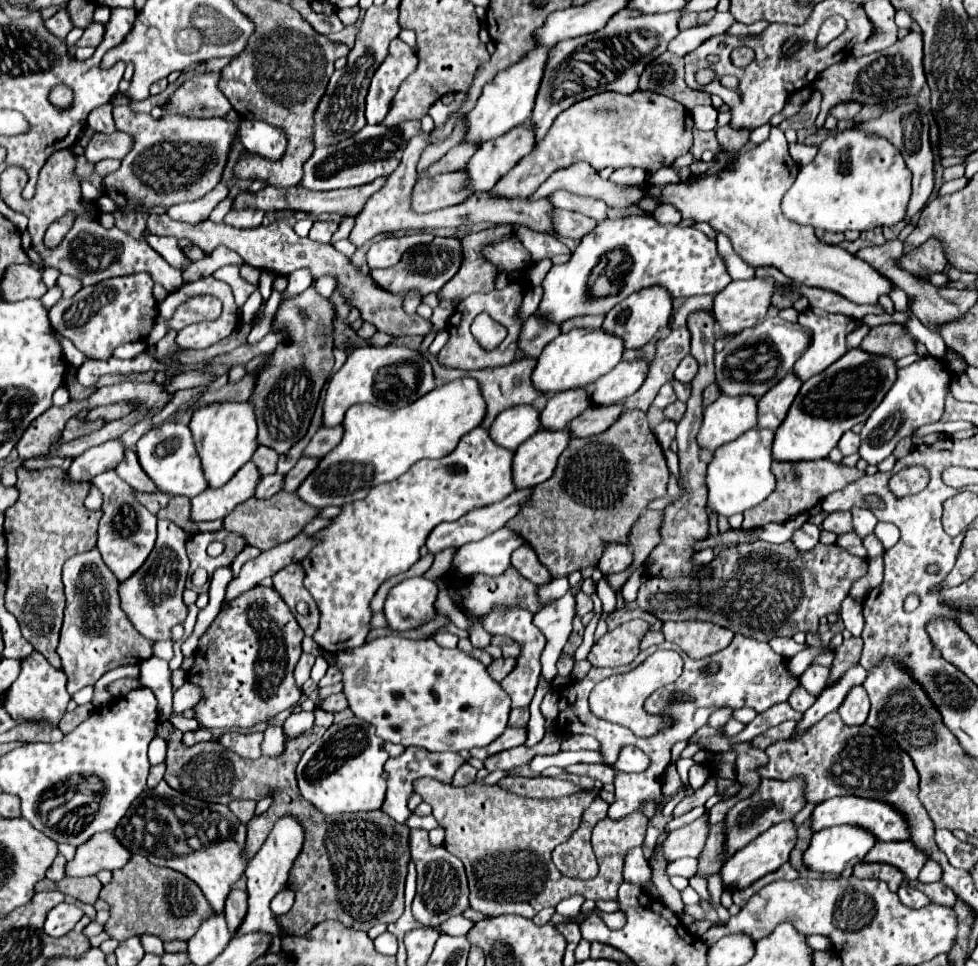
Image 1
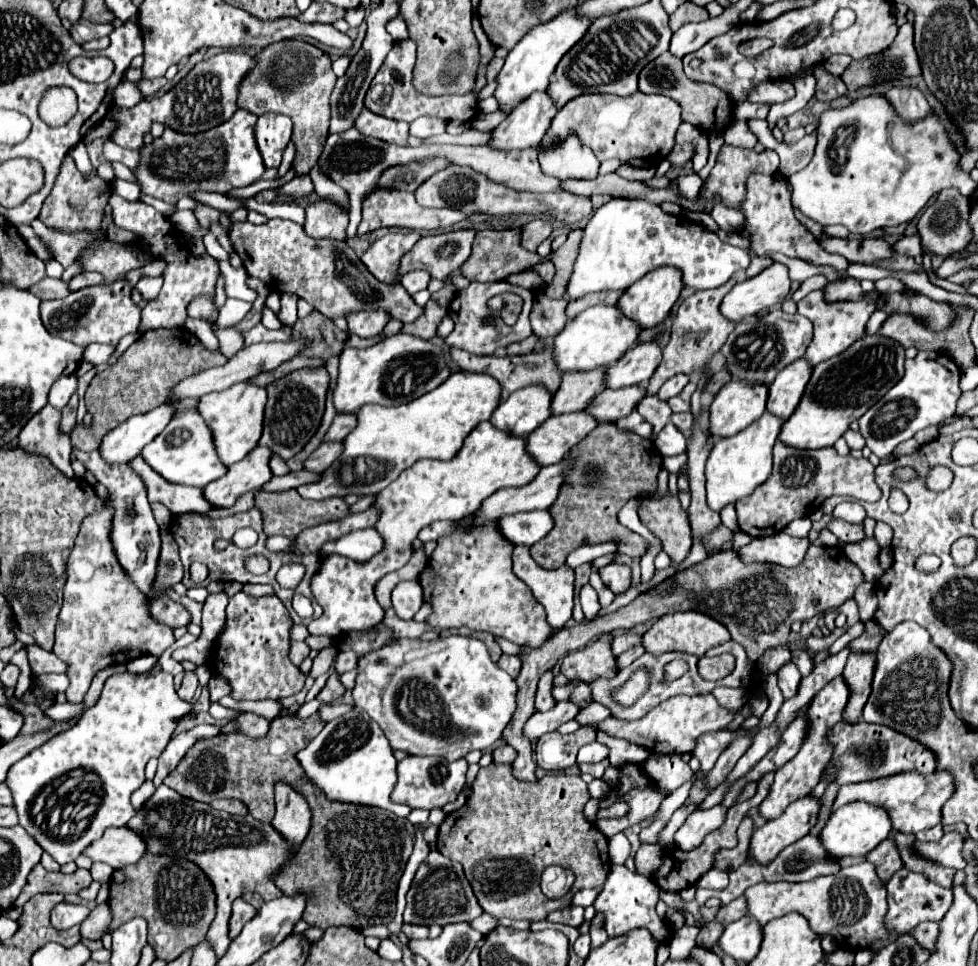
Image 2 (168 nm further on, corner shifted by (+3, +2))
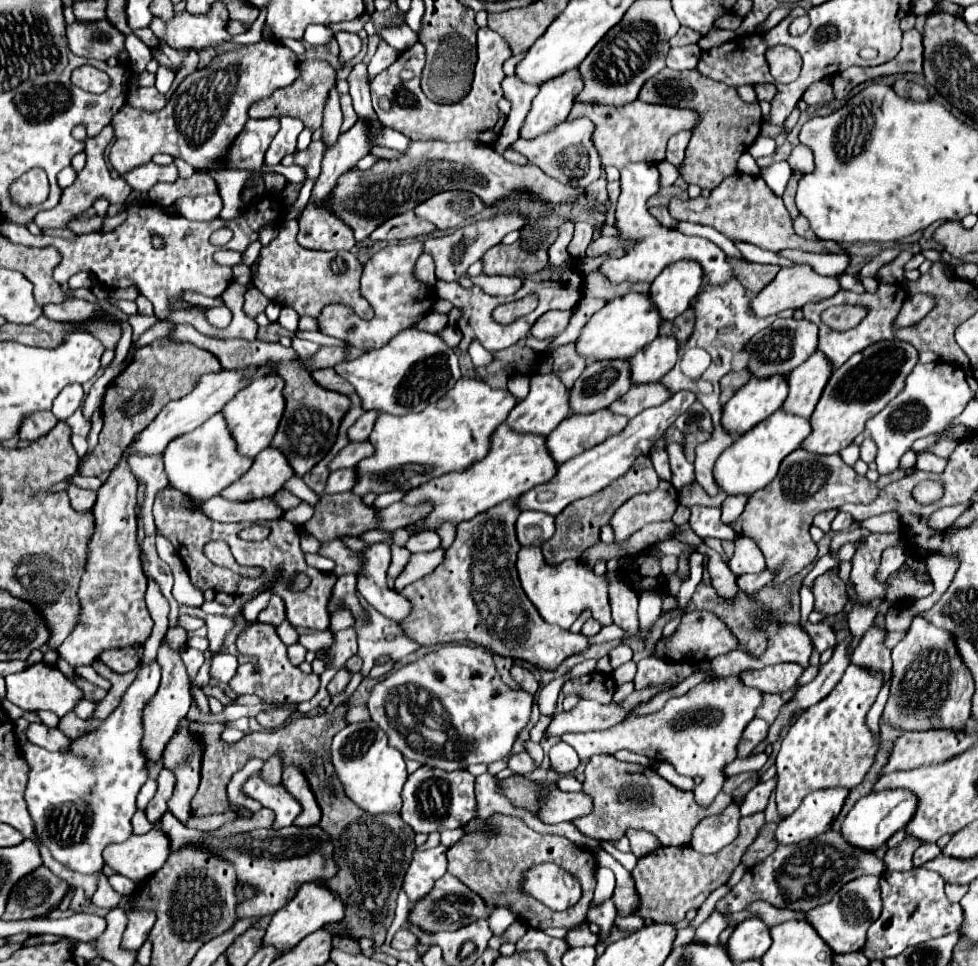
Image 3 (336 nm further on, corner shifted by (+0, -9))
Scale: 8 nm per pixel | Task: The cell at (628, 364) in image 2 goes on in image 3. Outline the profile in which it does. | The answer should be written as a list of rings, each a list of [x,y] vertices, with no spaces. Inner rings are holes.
[[[656,337],[644,351],[638,351],[632,363],[632,385],[658,383],[678,361],[678,343],[674,337]]]

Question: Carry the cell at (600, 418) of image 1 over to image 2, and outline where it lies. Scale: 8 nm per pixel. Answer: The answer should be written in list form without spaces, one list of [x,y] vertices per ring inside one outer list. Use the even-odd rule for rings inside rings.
[[[627,386],[617,390],[607,388],[589,404],[587,412],[593,414],[599,424],[607,424],[611,420],[617,420],[619,416],[627,416],[629,412],[633,412],[645,394],[647,392],[639,386]]]

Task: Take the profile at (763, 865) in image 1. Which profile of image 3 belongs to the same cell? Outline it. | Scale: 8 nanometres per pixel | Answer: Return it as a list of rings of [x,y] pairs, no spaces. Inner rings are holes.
[[[822,789],[810,793],[802,805],[778,823],[776,843],[778,845],[796,845],[804,839],[812,839],[830,829],[834,815],[840,813],[848,789]]]

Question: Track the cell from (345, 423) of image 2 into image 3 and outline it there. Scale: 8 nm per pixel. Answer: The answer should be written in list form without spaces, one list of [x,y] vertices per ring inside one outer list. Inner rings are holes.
[[[366,411],[366,413],[364,413],[364,415],[362,415],[362,417],[348,429],[348,441],[352,441],[352,443],[366,441],[378,415],[380,415],[378,411]]]

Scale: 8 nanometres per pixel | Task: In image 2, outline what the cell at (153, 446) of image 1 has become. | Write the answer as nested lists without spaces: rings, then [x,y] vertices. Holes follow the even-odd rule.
[[[187,412],[183,416],[173,418],[167,424],[165,432],[161,432],[161,436],[157,436],[153,442],[149,442],[143,448],[141,456],[157,474],[161,474],[165,480],[173,484],[187,484],[187,486],[203,488],[209,482],[217,480],[219,476],[227,474],[225,464],[217,456],[211,428],[197,412]]]

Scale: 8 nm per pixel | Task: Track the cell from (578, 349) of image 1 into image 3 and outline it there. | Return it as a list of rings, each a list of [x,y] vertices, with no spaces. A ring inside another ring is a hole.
[[[628,293],[624,297],[606,303],[598,313],[594,313],[584,325],[580,337],[576,339],[576,353],[584,359],[604,361],[604,359],[630,359],[644,345],[658,337],[660,315],[648,295]]]

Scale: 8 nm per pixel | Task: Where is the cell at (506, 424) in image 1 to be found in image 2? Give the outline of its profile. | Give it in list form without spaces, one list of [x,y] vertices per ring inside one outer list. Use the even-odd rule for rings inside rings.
[[[541,384],[519,388],[497,406],[491,422],[505,432],[527,438],[551,416],[551,400],[553,396]]]

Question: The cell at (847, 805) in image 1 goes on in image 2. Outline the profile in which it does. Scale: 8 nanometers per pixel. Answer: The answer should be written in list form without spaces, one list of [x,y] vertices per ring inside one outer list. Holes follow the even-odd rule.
[[[947,770],[931,772],[931,774],[899,772],[899,774],[887,776],[887,778],[877,778],[877,780],[841,786],[833,810],[837,810],[837,806],[849,804],[853,800],[869,800],[873,804],[881,804],[883,808],[887,808],[887,812],[893,820],[893,830],[899,830],[905,834],[917,834],[921,830],[933,828],[941,822],[941,808],[953,796],[953,792],[955,792],[953,774]]]

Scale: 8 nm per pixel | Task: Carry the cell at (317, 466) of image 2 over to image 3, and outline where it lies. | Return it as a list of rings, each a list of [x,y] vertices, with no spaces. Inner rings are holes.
[[[362,441],[362,443],[348,443],[328,465],[330,471],[338,471],[338,469],[346,469],[346,467],[354,467],[360,459],[372,455],[374,447],[370,441]]]

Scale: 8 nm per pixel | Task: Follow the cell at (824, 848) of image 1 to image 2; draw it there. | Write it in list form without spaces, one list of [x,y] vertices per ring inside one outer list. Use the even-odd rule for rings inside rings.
[[[851,802],[837,808],[829,822],[821,832],[821,842],[831,856],[847,858],[847,856],[865,856],[871,852],[879,842],[883,842],[891,832],[891,818],[885,808],[869,804],[869,802]]]

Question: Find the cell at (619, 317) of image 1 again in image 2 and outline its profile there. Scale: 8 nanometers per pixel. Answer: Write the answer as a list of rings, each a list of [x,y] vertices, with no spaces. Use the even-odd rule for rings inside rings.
[[[661,266],[661,268],[655,268],[653,272],[645,274],[645,278],[637,280],[637,284],[629,286],[625,290],[625,294],[621,296],[621,300],[617,302],[617,308],[623,314],[631,316],[631,320],[635,320],[643,330],[645,328],[653,328],[653,326],[661,324],[669,316],[673,304],[679,300],[681,290],[683,290],[681,270],[673,268],[673,266]]]

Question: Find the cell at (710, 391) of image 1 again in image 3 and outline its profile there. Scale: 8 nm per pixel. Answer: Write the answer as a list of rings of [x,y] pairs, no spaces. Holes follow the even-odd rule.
[[[747,369],[741,370],[739,372],[730,372],[723,376],[720,380],[721,389],[734,389],[735,391],[745,385],[751,378],[750,373]]]

